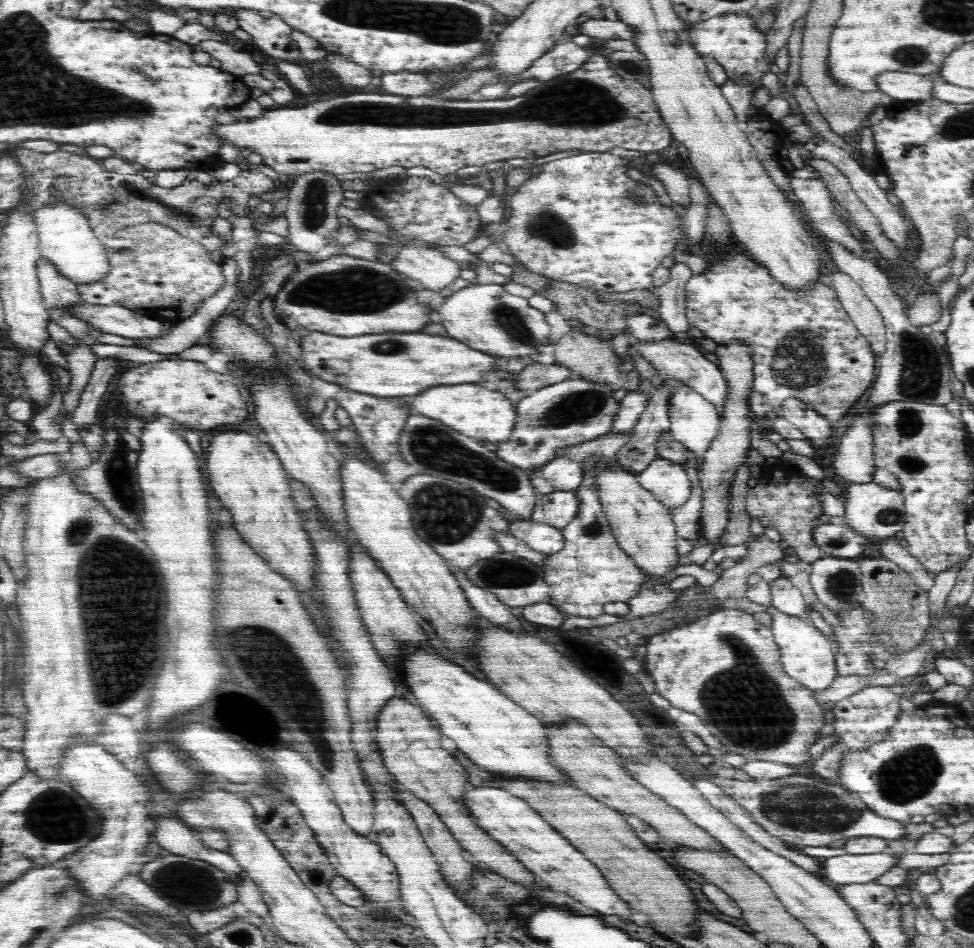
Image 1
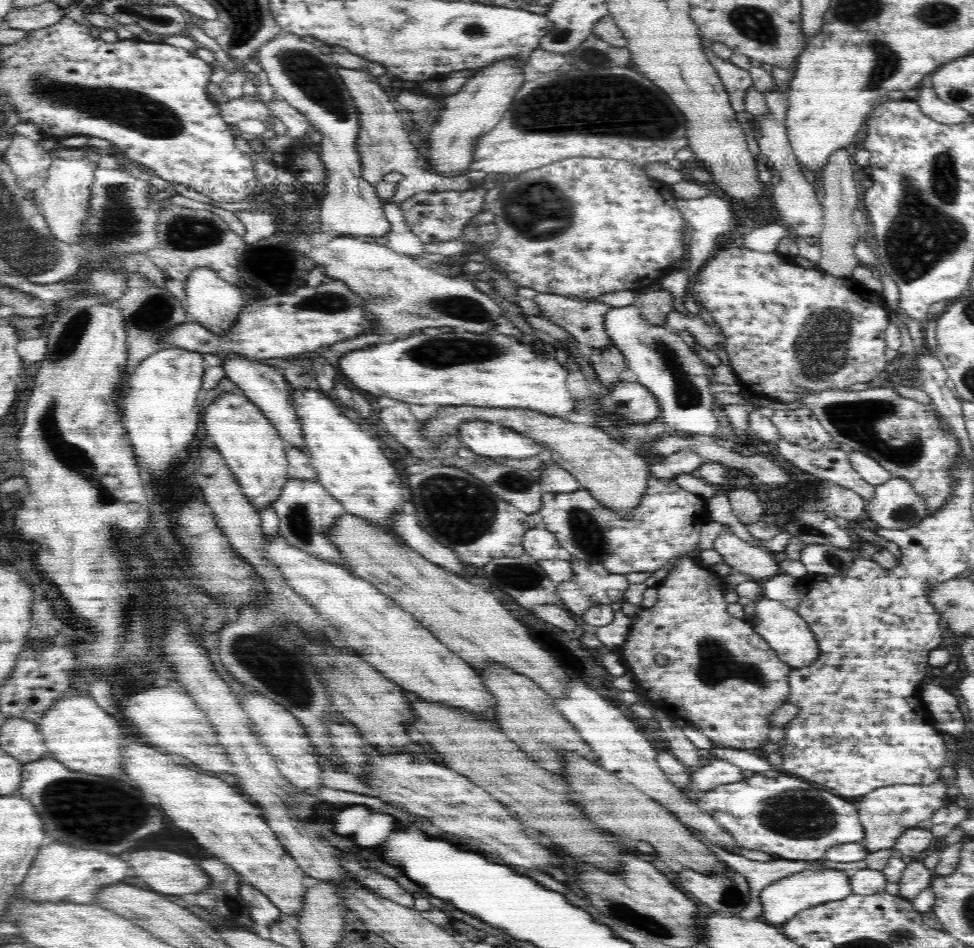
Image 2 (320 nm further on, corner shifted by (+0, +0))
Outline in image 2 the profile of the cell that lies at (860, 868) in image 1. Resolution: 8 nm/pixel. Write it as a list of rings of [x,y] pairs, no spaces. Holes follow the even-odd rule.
[[[816,867],[812,870],[803,870],[781,878],[766,886],[760,892],[762,911],[758,918],[768,924],[781,926],[787,920],[796,916],[801,910],[824,902],[846,898],[846,896],[853,893],[849,878],[850,873],[848,872],[821,867]]]

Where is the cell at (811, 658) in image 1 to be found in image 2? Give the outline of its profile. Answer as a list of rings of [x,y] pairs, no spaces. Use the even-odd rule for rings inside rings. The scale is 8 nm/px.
[[[761,596],[756,600],[754,615],[749,623],[753,629],[776,651],[778,658],[792,668],[804,668],[820,654],[818,643],[808,623],[794,609],[786,608],[776,600]]]

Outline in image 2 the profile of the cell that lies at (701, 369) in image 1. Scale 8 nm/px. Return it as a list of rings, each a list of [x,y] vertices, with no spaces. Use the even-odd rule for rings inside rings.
[[[725,526],[713,543],[713,549],[718,551],[723,562],[729,564],[732,569],[756,580],[765,580],[781,573],[774,552],[764,551],[740,540],[728,526]]]

